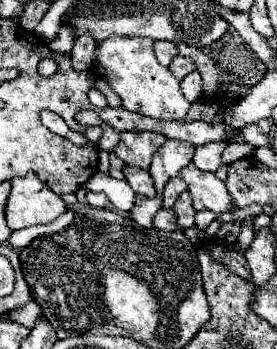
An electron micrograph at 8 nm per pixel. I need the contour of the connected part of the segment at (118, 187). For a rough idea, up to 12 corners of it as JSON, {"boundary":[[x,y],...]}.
{"boundary":[[95,173],[85,183],[103,191],[115,209],[131,211],[137,195],[127,181]]}

